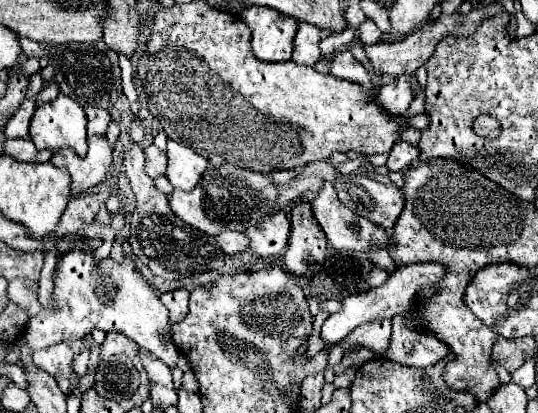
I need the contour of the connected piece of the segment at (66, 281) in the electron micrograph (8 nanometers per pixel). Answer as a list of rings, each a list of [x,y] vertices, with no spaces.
[[[67,251],[55,275],[53,297],[57,305],[55,311],[45,309],[29,319],[23,339],[31,351],[47,349],[63,341],[81,341],[85,335],[91,335],[93,329],[101,329],[105,333],[119,331],[127,335],[167,363],[167,367],[175,367],[179,353],[167,335],[169,311],[159,301],[157,289],[131,261],[113,261],[111,257],[95,259],[91,251]]]

